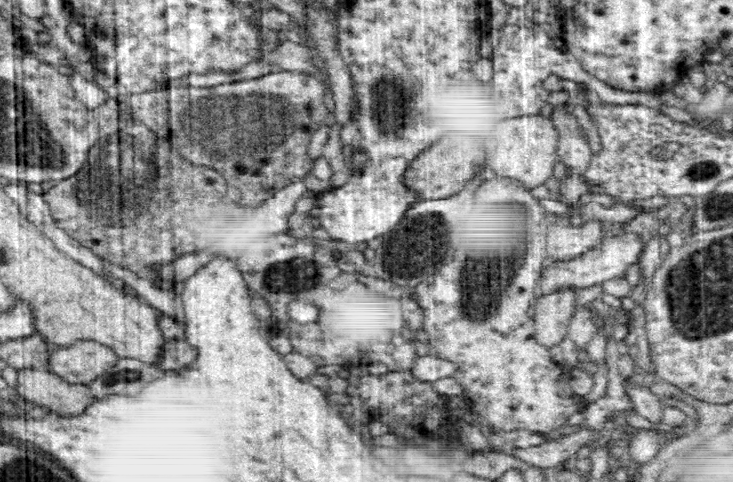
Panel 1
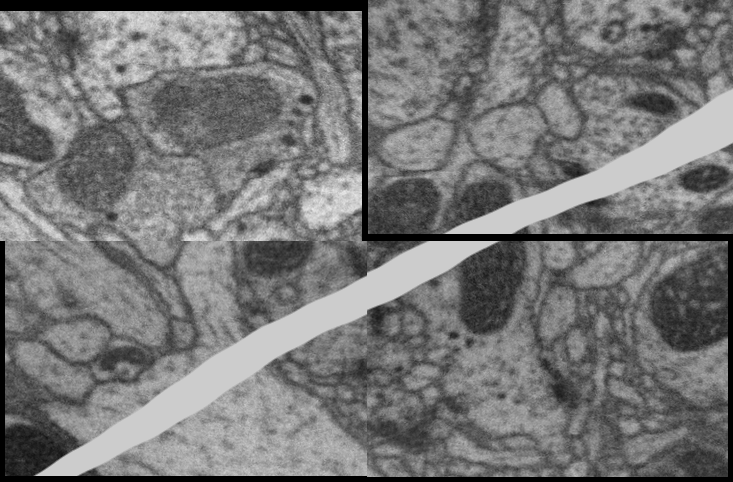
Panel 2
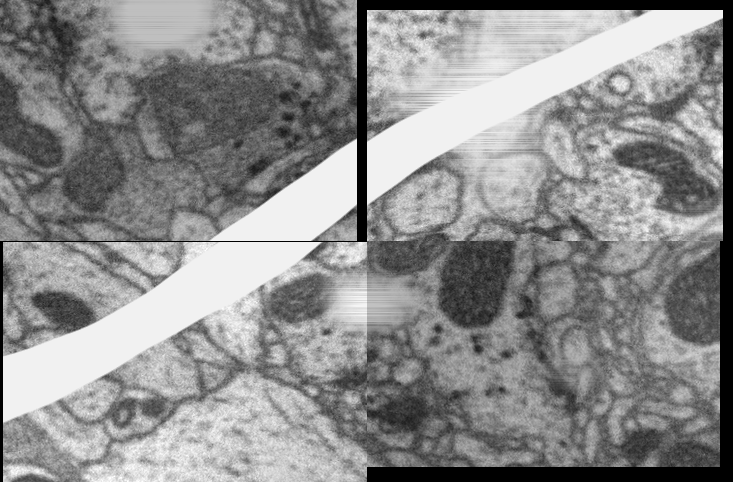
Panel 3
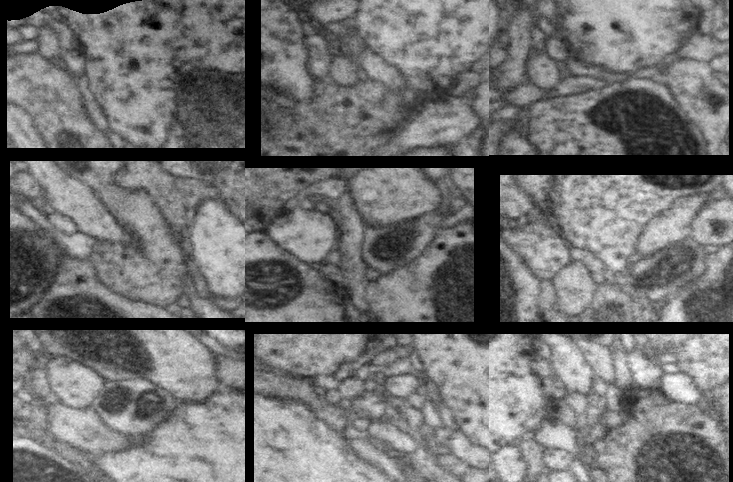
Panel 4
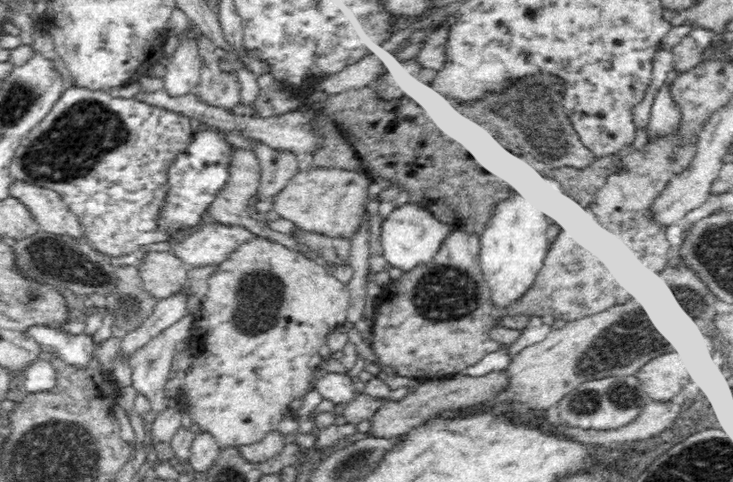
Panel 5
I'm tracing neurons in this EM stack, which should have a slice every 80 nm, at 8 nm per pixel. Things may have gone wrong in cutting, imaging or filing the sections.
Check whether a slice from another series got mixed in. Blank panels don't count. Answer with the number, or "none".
none

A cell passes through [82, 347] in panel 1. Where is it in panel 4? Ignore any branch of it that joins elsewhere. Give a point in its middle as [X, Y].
[76, 384]

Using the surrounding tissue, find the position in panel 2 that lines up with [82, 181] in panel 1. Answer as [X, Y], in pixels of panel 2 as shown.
[64, 168]

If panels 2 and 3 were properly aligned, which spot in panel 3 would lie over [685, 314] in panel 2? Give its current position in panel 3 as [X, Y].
[700, 310]

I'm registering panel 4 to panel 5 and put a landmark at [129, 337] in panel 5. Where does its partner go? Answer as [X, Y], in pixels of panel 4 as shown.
[594, 344]

